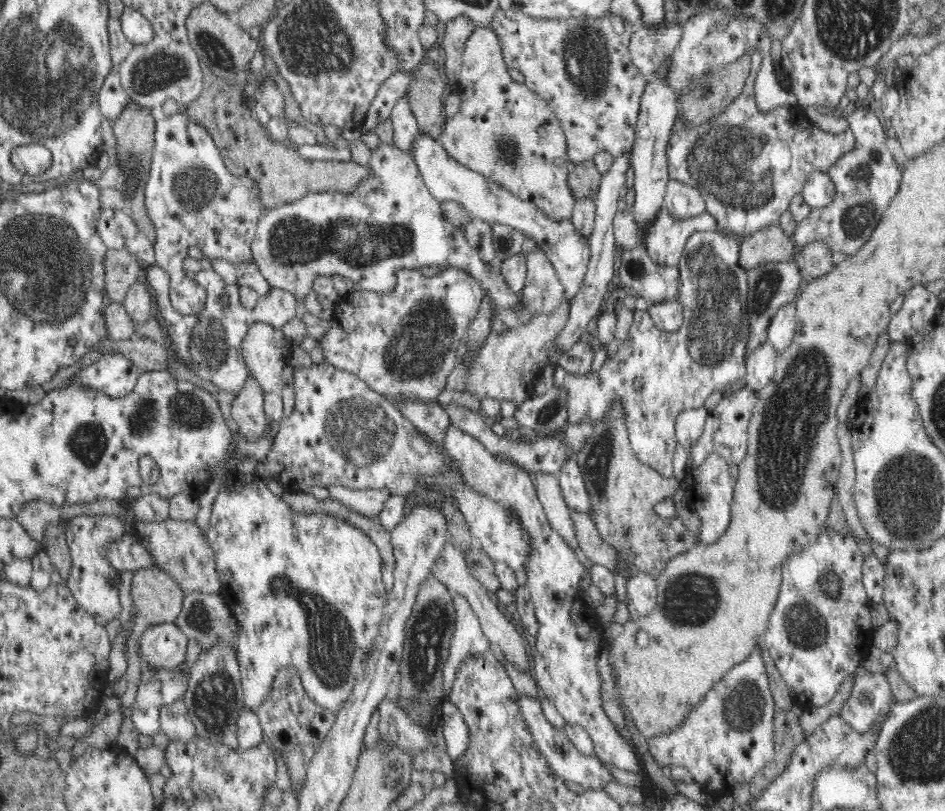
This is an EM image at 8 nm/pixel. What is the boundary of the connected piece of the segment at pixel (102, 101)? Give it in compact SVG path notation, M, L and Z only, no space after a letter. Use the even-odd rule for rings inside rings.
M113 65L113 69L108 76L105 76L103 85L99 88L97 101L103 116L112 122L121 110L128 104L128 96L120 84L120 74L118 65Z

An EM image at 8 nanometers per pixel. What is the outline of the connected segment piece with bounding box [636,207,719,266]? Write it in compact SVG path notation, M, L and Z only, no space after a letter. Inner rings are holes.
M664 207L647 229L637 231L636 242L652 261L679 266L686 242L696 231L719 231L716 219L708 211L692 218L678 219Z

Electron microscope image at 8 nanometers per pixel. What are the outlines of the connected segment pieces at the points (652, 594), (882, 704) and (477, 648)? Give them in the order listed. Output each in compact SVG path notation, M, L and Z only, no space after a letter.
M636 569L636 576L626 583L626 606L632 618L640 618L654 610L657 599L655 578L643 570Z
M862 666L856 670L851 695L843 704L840 717L854 731L865 734L875 725L886 721L891 705L895 702L885 675L870 673Z
M453 594L452 597L454 610L456 610L456 628L452 633L448 660L442 667L443 691L446 698L452 690L457 669L464 658L493 651L488 637L482 631L480 621L467 599L458 594Z

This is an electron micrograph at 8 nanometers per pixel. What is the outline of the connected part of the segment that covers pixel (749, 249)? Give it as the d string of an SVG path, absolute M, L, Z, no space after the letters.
M779 224L764 227L740 241L740 267L746 272L762 263L782 262L799 249Z

